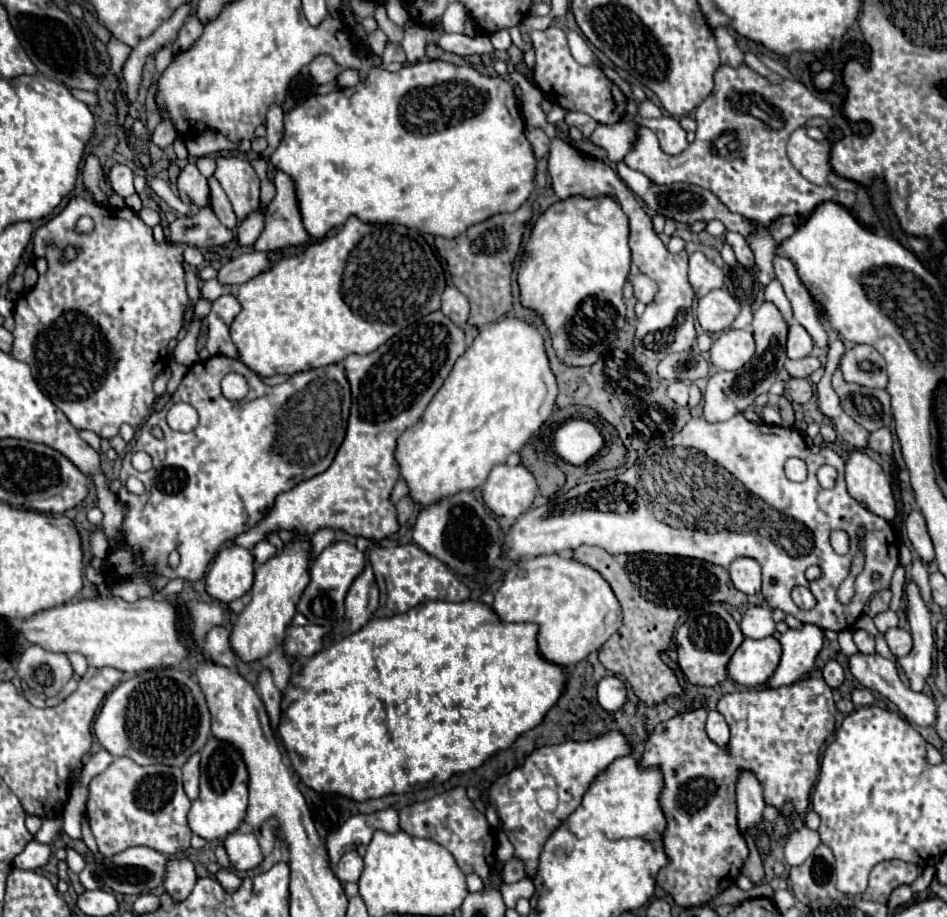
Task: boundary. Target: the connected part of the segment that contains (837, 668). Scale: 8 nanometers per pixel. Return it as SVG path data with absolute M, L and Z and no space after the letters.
M828 661L826 667L822 669L822 673L824 673L824 681L832 689L836 689L836 687L840 687L844 683L844 669L842 669L842 665L838 661Z

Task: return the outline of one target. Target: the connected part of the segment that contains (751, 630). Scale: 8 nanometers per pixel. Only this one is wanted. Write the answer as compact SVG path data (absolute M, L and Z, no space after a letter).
M750 605L740 621L740 629L744 637L750 639L764 639L770 637L776 631L776 623L772 619L772 609L760 607L760 605Z

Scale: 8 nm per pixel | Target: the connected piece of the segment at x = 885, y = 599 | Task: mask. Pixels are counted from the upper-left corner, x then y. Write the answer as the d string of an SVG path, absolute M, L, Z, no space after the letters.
M878 591L878 593L868 601L868 605L866 605L866 615L868 615L868 617L876 617L878 613L888 611L890 597L892 597L890 591Z

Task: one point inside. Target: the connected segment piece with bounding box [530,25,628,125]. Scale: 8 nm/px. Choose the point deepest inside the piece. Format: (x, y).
(561, 78)

